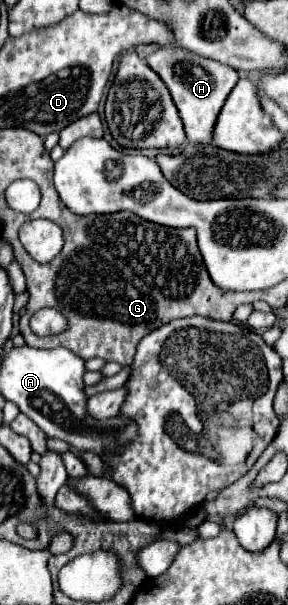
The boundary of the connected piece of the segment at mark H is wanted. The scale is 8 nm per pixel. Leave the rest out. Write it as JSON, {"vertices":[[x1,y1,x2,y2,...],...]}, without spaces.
{"vertices":[[180,46,158,48,146,58,146,62,154,72,158,72,158,76,170,88,172,100,184,122,188,140,194,144,212,144,212,132,214,132,218,112,222,110,222,104,226,102,228,94,236,86,240,74,234,68,218,64,216,60,210,60,210,58,202,58]]}

